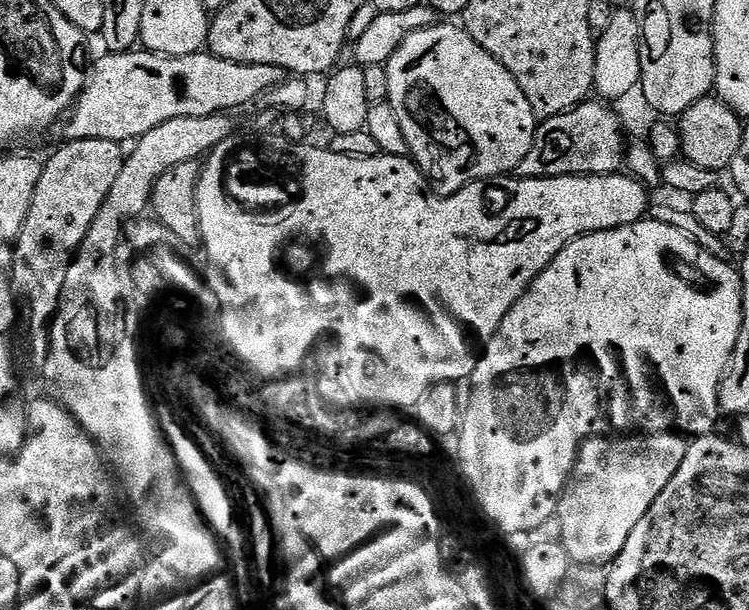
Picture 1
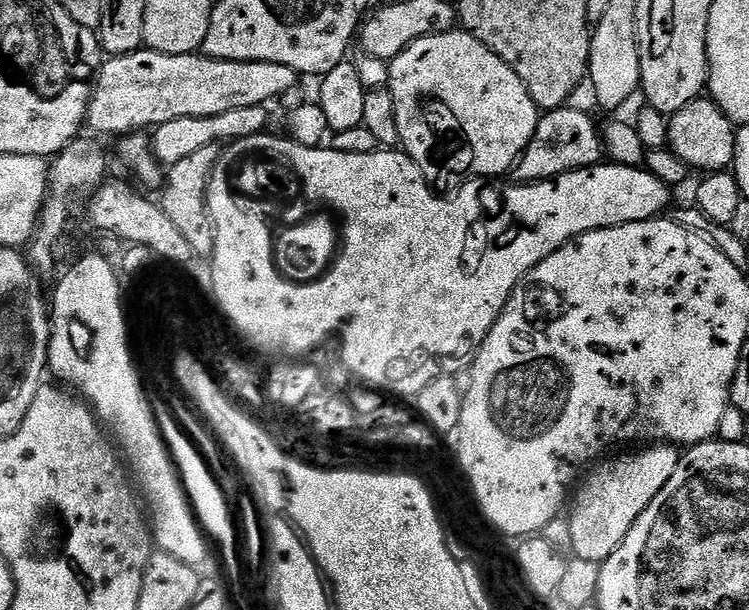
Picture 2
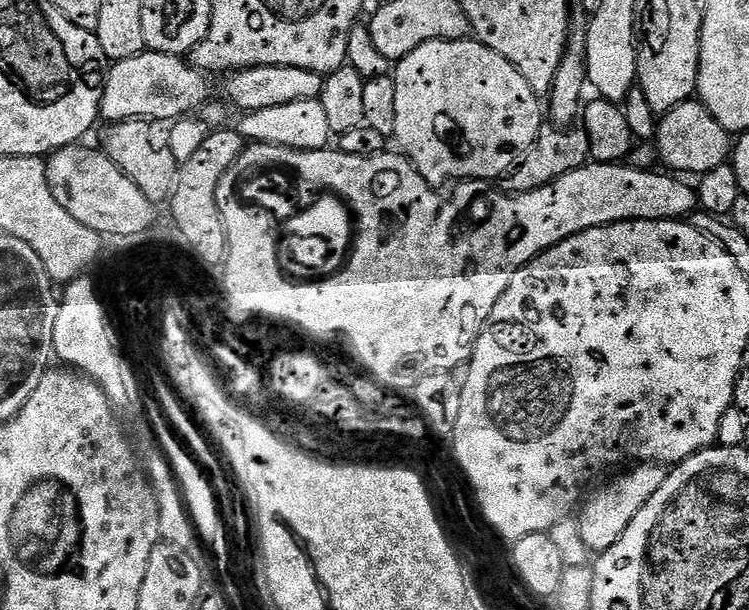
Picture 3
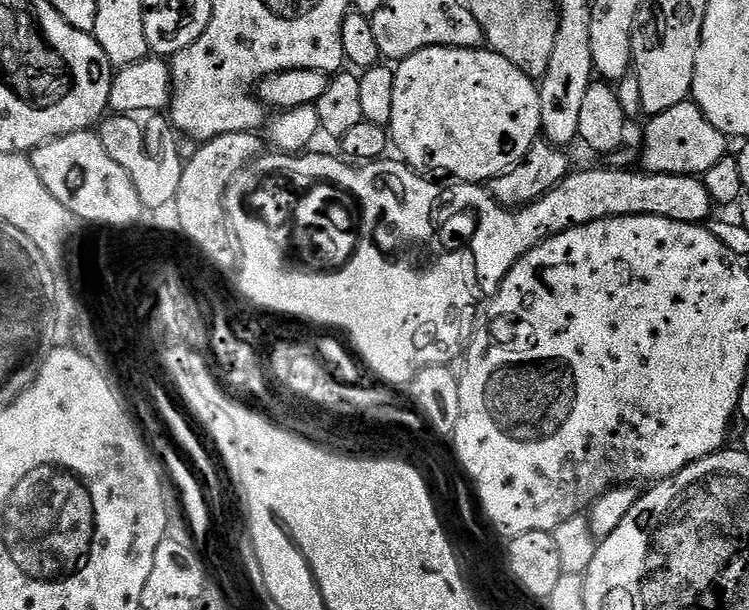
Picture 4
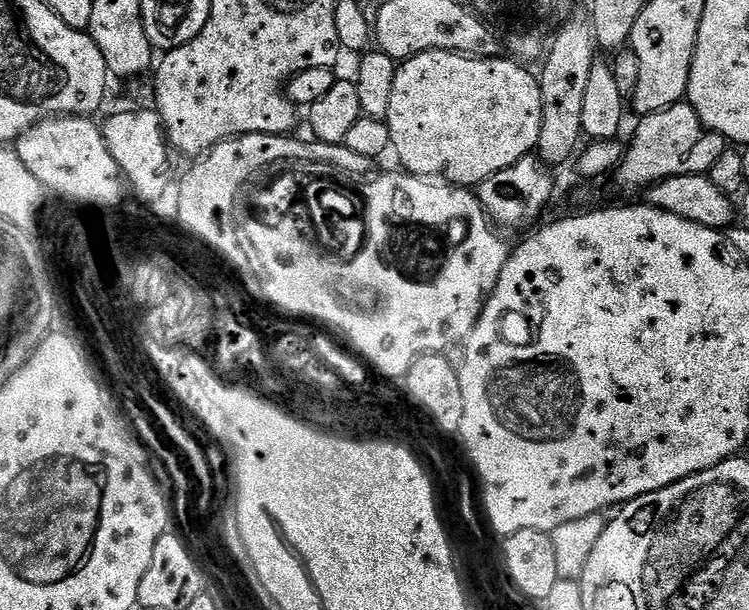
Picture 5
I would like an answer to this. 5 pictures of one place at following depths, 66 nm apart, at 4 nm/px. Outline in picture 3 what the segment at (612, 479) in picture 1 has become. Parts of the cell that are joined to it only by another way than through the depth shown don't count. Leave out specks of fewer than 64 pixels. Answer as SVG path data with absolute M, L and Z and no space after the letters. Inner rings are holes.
M637 463L624 471L605 488L598 489L596 493L593 491L579 509L578 523L582 530L582 542L586 542L589 553L599 554L614 546L618 538L622 538L626 526L634 522L634 514L638 514L638 510L642 510L642 506L646 506L646 502L650 502L658 490L662 490L662 482L666 482L668 477L668 472L658 464ZM628 470L629 472L624 472Z

